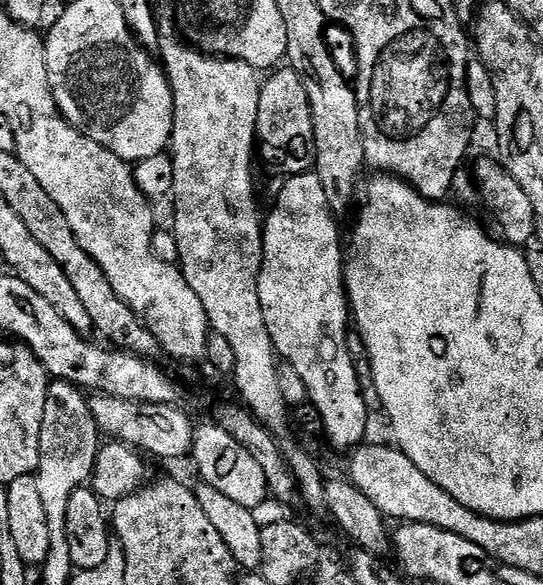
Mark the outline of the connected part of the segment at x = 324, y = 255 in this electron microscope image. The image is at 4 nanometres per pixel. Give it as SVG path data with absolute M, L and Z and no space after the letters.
M315 171L287 177L282 190L275 193L274 200L276 205L266 212L262 220L264 261L258 278L258 298L262 302L262 318L266 318L266 330L270 330L277 357L283 363L294 366L302 382L306 382L308 404L316 407L318 424L324 427L329 442L345 450L359 448L367 437L364 435L368 432L368 404L360 393L362 380L356 375L356 360L348 349L350 309L348 292L344 289L346 254L342 249L340 228L336 225L337 217Z

